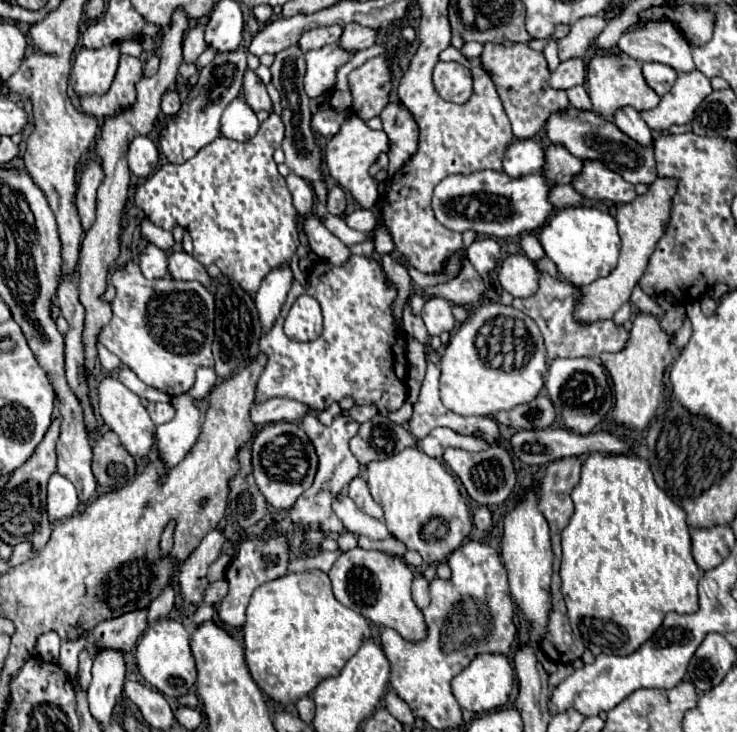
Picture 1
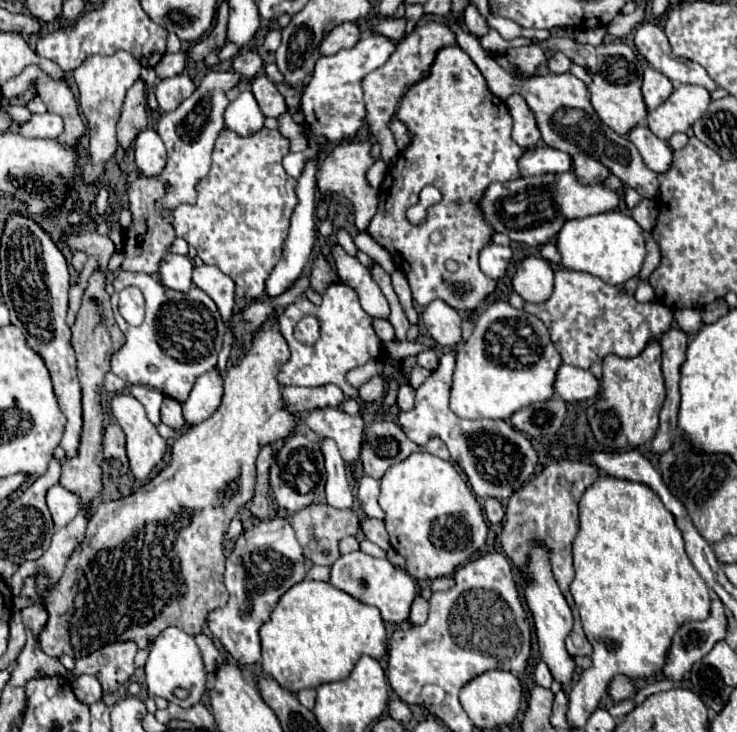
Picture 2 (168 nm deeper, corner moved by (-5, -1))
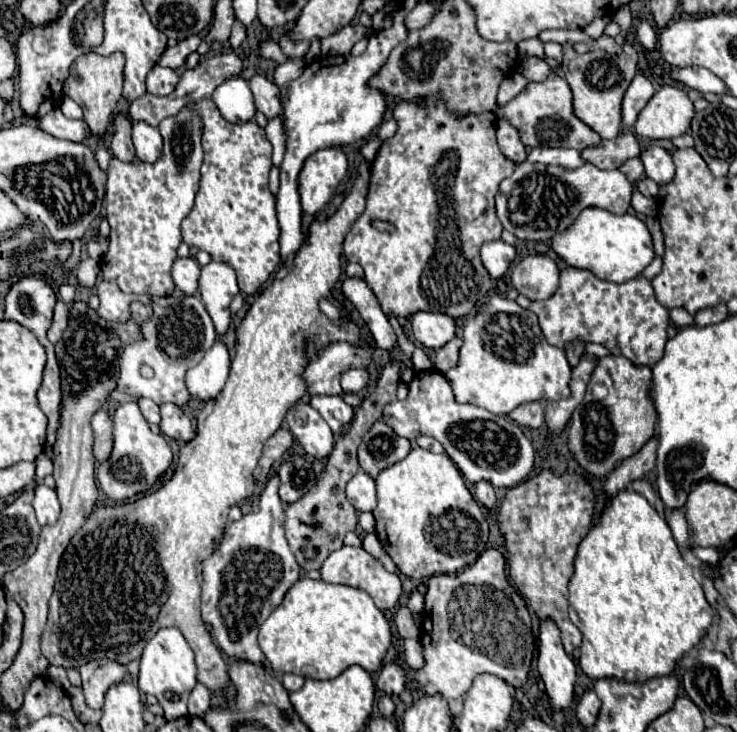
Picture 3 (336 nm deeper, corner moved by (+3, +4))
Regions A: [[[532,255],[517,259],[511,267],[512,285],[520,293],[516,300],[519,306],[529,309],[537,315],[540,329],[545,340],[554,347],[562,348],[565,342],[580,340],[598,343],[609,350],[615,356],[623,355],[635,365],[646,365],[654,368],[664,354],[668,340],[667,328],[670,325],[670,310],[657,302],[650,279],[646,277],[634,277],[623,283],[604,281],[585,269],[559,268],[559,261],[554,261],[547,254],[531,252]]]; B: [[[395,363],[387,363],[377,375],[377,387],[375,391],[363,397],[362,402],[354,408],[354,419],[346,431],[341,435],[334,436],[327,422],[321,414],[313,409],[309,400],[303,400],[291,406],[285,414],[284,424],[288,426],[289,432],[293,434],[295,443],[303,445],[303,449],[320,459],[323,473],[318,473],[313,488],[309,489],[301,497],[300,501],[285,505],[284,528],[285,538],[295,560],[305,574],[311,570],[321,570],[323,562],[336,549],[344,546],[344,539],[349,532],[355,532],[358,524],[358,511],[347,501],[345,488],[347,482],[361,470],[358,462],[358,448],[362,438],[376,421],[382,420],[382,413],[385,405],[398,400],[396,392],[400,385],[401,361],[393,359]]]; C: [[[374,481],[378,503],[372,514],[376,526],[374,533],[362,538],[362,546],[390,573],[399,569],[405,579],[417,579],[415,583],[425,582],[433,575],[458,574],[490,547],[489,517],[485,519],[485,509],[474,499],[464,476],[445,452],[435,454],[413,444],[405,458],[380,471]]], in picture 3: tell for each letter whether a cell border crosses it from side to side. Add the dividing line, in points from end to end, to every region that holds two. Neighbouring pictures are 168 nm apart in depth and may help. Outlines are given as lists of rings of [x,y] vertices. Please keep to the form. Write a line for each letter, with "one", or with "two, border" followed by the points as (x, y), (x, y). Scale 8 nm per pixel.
A: two, border (560, 270), (558, 286), (551, 296), (542, 300), (531, 300), (523, 294), (520, 295)
B: two, border (335, 437), (330, 453), (321, 461)
C: two, border (374, 531), (381, 547), (398, 568)

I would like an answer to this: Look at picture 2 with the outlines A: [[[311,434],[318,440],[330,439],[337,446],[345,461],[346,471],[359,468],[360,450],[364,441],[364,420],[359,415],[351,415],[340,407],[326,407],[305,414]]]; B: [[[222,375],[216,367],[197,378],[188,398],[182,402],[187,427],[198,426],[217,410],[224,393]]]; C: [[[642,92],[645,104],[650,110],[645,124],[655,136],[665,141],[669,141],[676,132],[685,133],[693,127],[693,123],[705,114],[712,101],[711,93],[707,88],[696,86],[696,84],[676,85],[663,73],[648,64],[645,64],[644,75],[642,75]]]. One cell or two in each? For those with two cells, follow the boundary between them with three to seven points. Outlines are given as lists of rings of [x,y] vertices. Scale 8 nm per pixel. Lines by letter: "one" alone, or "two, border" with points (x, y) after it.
A: one
B: one
C: two, border (676, 85), (668, 96), (650, 111)

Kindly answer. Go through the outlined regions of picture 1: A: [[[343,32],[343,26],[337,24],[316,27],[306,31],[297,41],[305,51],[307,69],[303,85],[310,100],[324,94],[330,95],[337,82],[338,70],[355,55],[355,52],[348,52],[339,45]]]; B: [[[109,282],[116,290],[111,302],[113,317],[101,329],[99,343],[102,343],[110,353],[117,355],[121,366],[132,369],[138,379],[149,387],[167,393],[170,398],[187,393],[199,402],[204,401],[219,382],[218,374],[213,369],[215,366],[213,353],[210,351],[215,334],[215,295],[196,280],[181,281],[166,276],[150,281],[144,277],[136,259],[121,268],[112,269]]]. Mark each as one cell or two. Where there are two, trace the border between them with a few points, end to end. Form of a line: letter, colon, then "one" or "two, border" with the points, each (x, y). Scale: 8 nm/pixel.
A: two, border (338, 43), (328, 43), (305, 52)
B: two, border (212, 367), (202, 366), (198, 368), (194, 373), (193, 384), (187, 392)

